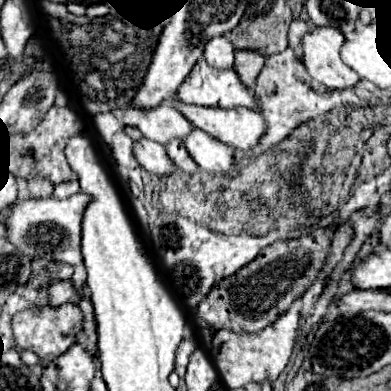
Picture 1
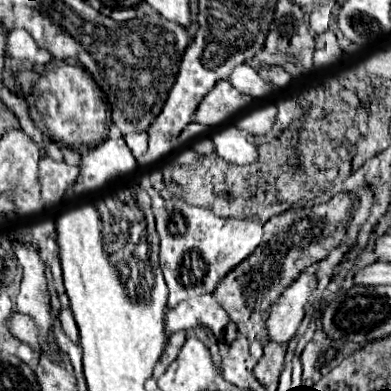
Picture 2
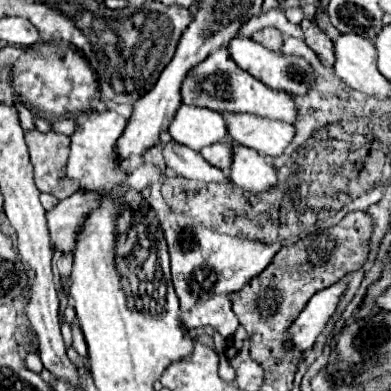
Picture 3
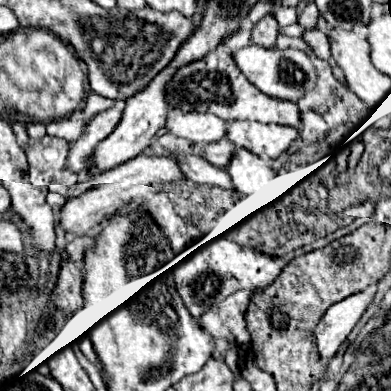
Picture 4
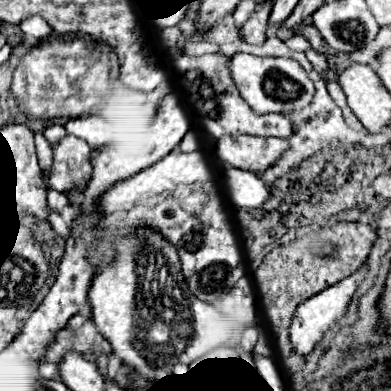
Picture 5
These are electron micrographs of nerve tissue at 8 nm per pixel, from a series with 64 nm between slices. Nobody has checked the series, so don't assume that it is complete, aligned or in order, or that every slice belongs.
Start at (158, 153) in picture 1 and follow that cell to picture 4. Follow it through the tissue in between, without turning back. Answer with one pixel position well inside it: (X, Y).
(197, 170)

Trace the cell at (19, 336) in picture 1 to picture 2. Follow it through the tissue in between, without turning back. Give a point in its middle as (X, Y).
(21, 327)

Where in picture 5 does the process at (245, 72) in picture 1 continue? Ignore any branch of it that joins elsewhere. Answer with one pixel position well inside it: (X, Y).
(255, 32)

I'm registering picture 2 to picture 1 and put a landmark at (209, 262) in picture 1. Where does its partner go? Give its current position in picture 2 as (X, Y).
(218, 243)

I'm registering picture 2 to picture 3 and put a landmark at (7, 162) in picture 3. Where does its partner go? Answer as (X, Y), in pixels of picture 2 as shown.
(23, 199)

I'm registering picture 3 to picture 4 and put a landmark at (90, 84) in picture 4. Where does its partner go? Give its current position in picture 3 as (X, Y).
(99, 88)

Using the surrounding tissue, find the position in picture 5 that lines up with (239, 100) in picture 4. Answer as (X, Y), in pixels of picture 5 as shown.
(220, 109)

